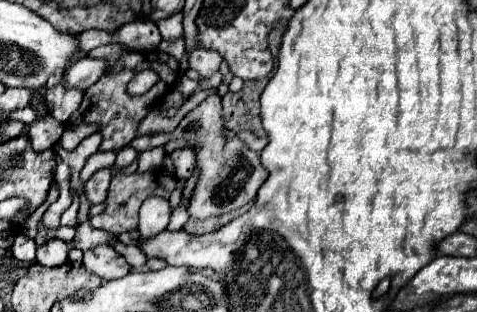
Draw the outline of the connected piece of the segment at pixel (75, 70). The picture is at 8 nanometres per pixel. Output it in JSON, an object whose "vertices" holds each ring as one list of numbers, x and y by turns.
{"vertices":[[85,57,77,63,73,63,65,75,63,75,63,81,65,85,69,85,71,89,89,89,107,69,107,61,103,59,91,59,91,57]]}

